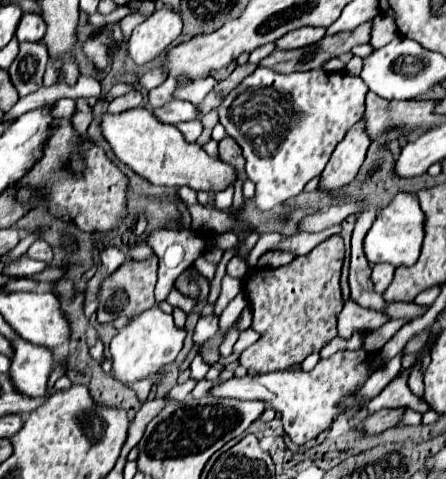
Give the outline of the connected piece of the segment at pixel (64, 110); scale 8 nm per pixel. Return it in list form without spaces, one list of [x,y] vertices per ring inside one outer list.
[[[61,98],[55,102],[55,116],[59,116],[59,118],[71,118],[73,110],[75,110],[75,100]]]

